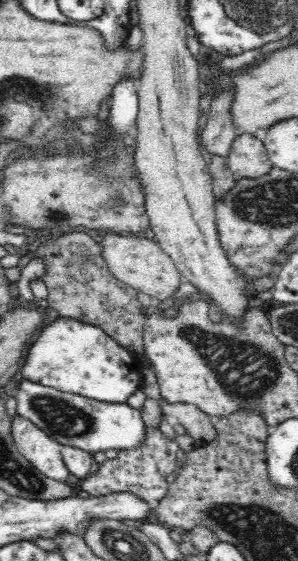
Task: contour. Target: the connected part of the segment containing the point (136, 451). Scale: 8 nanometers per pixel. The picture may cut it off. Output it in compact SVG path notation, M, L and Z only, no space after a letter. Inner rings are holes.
M145 424L144 439L137 448L118 451L116 458L106 458L102 463L95 464L94 470L80 482L80 487L92 498L126 492L154 506L165 497L171 478L178 470L178 450L179 445L167 438L158 427Z

